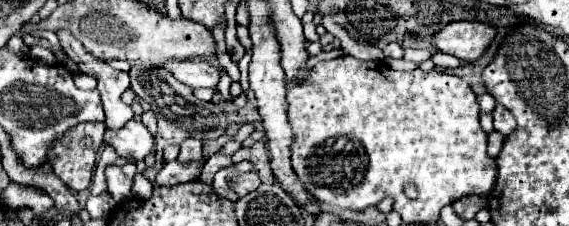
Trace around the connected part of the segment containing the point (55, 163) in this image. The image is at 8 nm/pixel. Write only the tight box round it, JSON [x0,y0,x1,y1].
[48,123,104,189]

